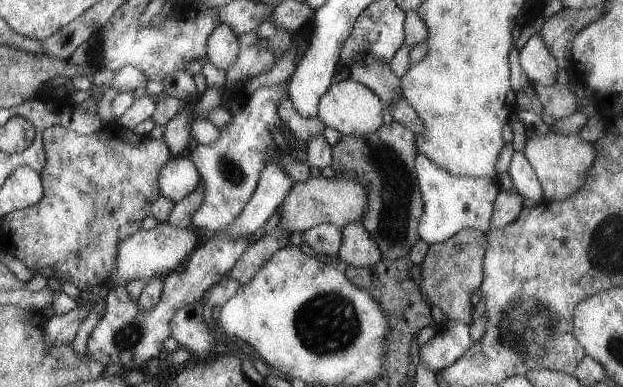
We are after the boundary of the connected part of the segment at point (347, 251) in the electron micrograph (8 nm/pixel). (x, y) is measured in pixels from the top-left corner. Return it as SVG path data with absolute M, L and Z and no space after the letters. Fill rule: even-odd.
M361 222L348 223L342 230L338 257L343 266L371 267L382 259L382 253Z

